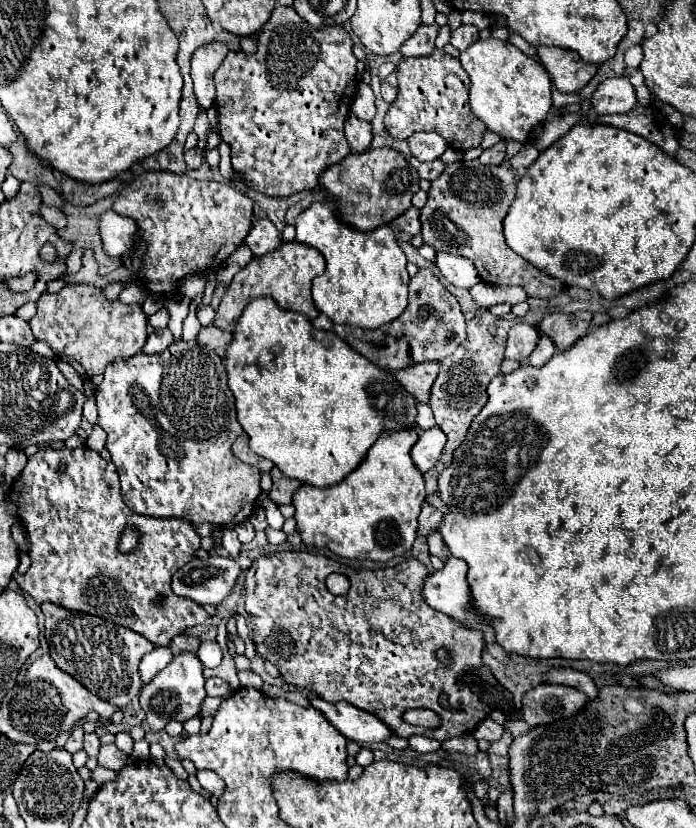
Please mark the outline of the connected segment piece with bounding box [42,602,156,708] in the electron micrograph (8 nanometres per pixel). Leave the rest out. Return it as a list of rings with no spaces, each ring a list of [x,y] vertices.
[[[42,604],[42,612],[46,616],[46,640],[50,646],[50,656],[58,668],[74,676],[84,688],[96,694],[100,700],[114,704],[116,708],[126,708],[132,698],[136,698],[142,690],[140,680],[140,662],[144,654],[152,652],[156,646],[148,642],[138,632],[116,626],[108,620],[102,620],[92,614],[66,610],[58,604]]]

